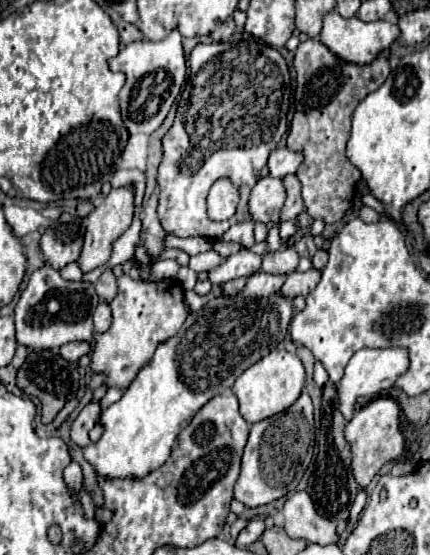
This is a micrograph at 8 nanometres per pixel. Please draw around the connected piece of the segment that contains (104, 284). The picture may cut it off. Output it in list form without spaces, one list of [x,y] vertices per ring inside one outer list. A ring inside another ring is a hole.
[[[104,270],[102,276],[96,280],[96,292],[100,296],[100,300],[104,300],[106,304],[110,304],[116,298],[116,278],[112,274],[112,270]]]

